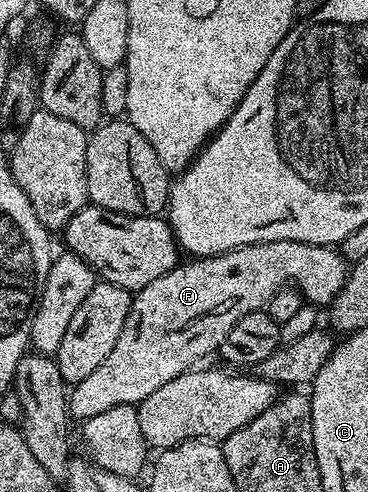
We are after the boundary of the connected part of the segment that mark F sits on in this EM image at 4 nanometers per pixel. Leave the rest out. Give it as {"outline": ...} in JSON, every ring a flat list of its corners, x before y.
{"outline":[[271,241,270,243,256,243,255,245,247,245,246,247,235,247,232,251,223,253,222,255,212,255,206,259,197,259,196,261,185,261,176,267,172,267,167,273,163,273,163,277,155,277,155,281,151,281,151,285,147,285,144,289,133,295,133,304,127,313,127,321,123,321,123,333,119,333,119,341,115,341,115,349,111,349,111,354,107,356,107,361,103,361,103,365,99,365,95,370,83,377,83,381,72,384,69,396,69,413,74,420,84,421,95,417,95,413,104,413,106,409,111,409,115,405,134,405,141,403,147,397,151,397,151,393,155,393,155,389,167,385,167,381,175,381,175,377,179,377,185,371,192,371,198,366,200,359,205,359,209,354,216,352,221,342,227,337,228,333,240,318,245,314,255,313,256,311,268,308,271,297,275,297,275,293,282,289,288,288,290,284,296,290,300,291,306,300,309,299,313,303,322,303,328,305,339,293,339,289,343,289,345,277,347,274,347,264,340,250,334,249,329,245,320,243,300,243,299,241]]}

